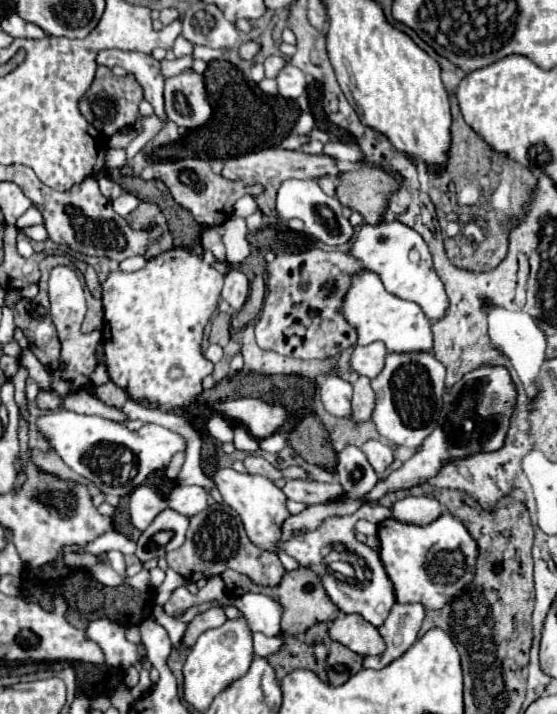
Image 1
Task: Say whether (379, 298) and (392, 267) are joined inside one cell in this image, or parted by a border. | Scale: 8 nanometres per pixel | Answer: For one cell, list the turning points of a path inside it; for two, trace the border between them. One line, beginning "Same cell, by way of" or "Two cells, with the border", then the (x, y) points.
Two cells, with the border (363, 267), (379, 274), (386, 290), (394, 296), (416, 302), (431, 321)

